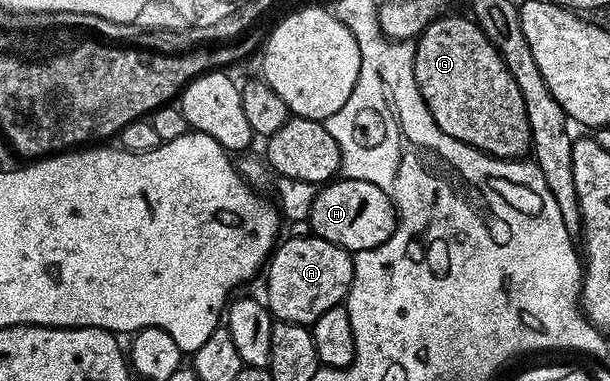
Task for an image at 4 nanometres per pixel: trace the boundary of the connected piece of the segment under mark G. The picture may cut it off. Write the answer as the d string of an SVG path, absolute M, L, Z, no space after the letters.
M470 16L439 17L415 41L415 78L417 87L441 131L453 135L466 145L472 145L490 157L500 157L506 161L518 161L528 156L531 147L531 128L525 115L525 99L513 83L513 75L505 67L501 55L489 43L481 27Z

